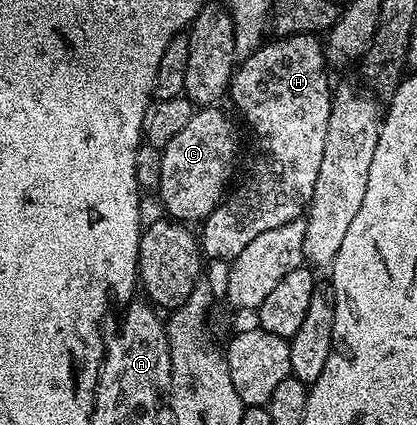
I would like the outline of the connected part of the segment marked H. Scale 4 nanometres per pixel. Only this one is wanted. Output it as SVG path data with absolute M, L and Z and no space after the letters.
M315 34L285 35L273 38L256 48L237 66L230 84L230 99L244 114L250 130L256 134L256 143L260 148L252 159L252 168L244 179L244 184L236 192L225 194L207 219L203 220L204 232L198 238L203 254L212 259L231 261L258 237L269 229L278 229L290 221L305 214L311 194L314 193L314 181L321 168L323 149L325 148L327 122L330 120L333 88L328 87L326 66L326 47Z

